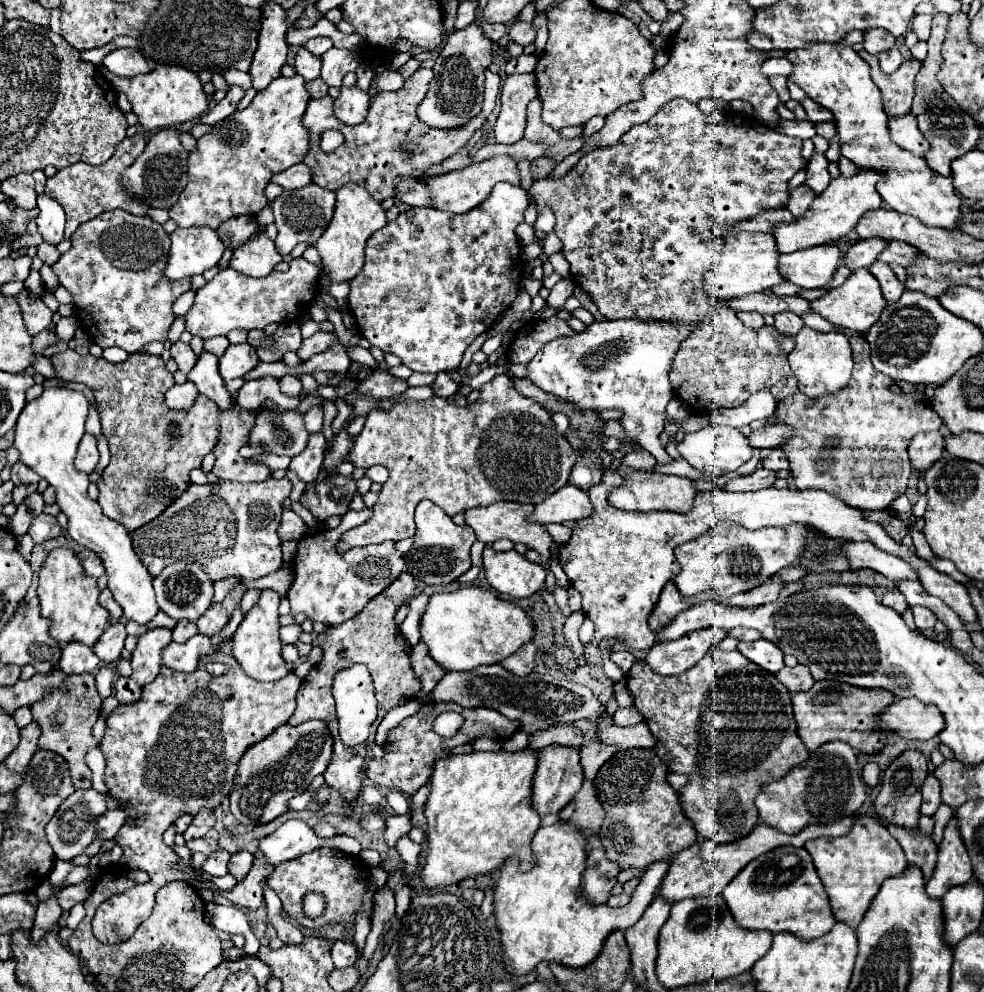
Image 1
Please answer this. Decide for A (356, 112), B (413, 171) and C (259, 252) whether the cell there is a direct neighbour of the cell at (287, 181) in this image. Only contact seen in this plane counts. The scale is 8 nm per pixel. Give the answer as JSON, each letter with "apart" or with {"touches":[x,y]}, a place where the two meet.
{"A":"apart","B":{"touches":[308,168]},"C":"apart"}

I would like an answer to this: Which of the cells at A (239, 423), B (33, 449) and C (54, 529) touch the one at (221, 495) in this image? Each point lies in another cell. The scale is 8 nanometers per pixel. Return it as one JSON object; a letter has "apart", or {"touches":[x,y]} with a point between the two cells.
{"A":{"touches":[244,482]},"B":{"touches":[138,556]},"C":"apart"}

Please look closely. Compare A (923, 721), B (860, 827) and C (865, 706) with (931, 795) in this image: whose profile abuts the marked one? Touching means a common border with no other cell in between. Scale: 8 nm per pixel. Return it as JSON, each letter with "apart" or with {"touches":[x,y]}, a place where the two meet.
{"A":"apart","B":"apart","C":"apart"}

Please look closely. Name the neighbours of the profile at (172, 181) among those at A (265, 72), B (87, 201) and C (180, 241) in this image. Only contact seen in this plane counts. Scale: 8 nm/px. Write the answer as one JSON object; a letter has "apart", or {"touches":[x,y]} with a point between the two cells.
{"A":"apart","B":{"touches":[125,185]},"C":"apart"}

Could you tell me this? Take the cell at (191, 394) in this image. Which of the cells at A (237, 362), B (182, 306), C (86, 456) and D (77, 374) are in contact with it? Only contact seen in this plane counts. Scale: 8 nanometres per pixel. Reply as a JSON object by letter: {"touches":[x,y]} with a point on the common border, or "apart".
{"A":"apart","B":"apart","C":"apart","D":{"touches":[173,408]}}

